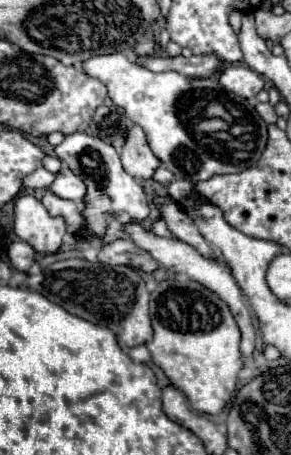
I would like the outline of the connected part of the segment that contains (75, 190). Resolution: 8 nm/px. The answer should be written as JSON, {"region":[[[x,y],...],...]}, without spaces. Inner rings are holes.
{"region":[[[63,167],[55,175],[55,181],[49,185],[49,191],[61,199],[71,199],[75,203],[81,203],[85,195],[85,183],[79,177],[75,177],[67,167]]]}

